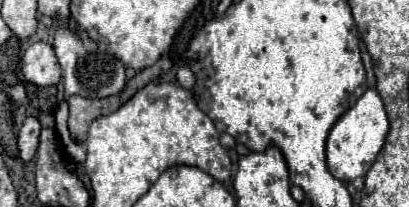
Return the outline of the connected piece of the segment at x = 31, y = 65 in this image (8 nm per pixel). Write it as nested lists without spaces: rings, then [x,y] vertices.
[[[33,42],[21,60],[21,72],[27,82],[37,86],[55,86],[63,70],[53,54],[53,46],[47,42]]]

